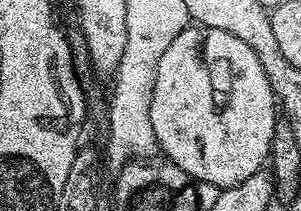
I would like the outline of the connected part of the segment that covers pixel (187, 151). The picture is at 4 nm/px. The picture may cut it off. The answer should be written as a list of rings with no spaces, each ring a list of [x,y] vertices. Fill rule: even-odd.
[[[190,25],[184,32],[178,34],[178,37],[174,38],[170,47],[162,54],[161,60],[158,61],[149,117],[163,158],[174,165],[178,165],[178,169],[185,171],[197,184],[209,183],[223,189],[246,181],[246,177],[254,177],[254,173],[261,171],[265,164],[269,162],[272,153],[272,138],[276,132],[278,104],[276,96],[270,89],[270,81],[266,81],[266,69],[262,69],[262,61],[258,61],[254,49],[250,49],[250,45],[246,45],[246,41],[238,41],[238,37],[234,37],[234,33],[226,33],[222,29]]]

